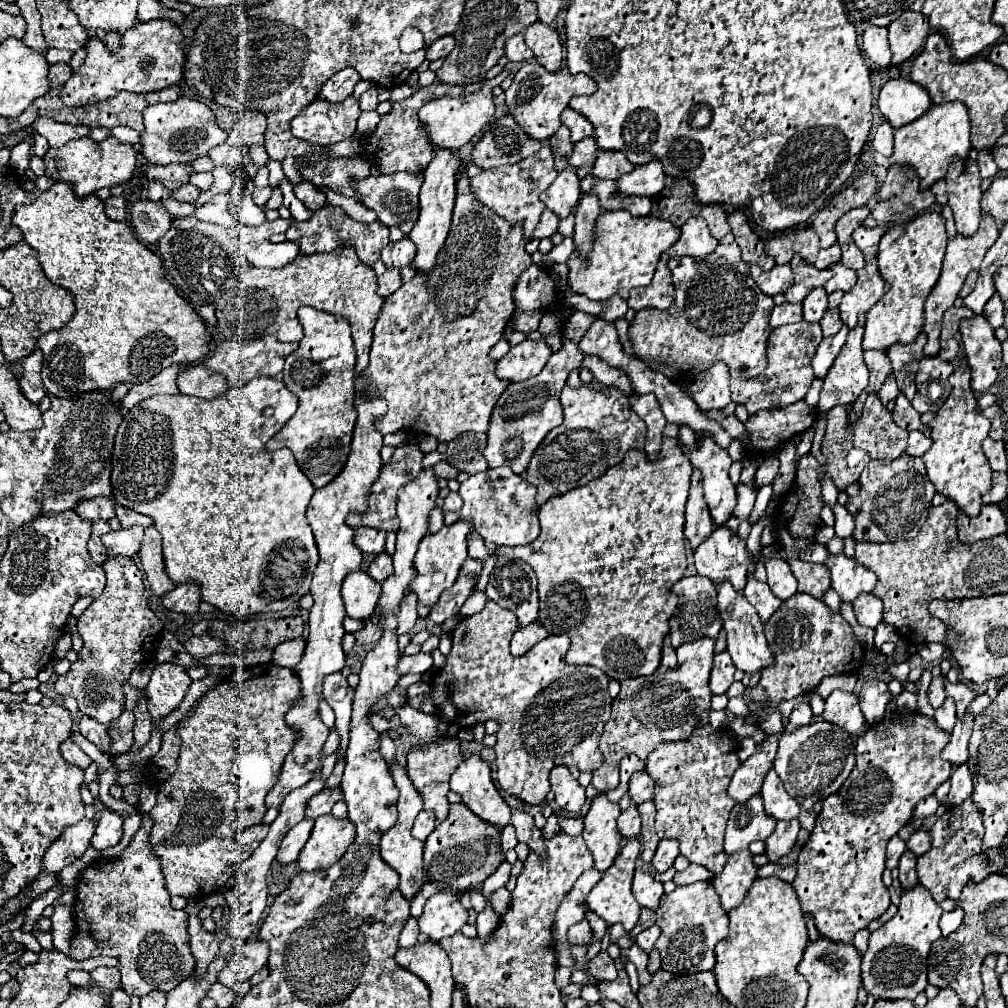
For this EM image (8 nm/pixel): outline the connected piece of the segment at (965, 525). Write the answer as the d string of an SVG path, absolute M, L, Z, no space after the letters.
M983 505L977 517L967 517L963 515L963 511L959 511L957 527L959 527L961 543L975 543L1005 533L1007 521L997 505Z

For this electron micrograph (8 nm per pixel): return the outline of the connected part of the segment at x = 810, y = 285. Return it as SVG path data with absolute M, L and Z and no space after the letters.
M799 255L791 259L791 269L795 273L795 283L785 293L787 303L803 303L803 299L809 295L809 291L813 291L817 287L823 287L833 277L831 269L819 271L815 267L809 267L809 265L803 263L803 259Z

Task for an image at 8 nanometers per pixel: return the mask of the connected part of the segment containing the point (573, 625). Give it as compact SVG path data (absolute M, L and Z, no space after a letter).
M665 437L661 445L661 453L657 461L649 461L643 451L629 451L625 459L617 465L611 467L605 475L599 479L593 479L593 483L587 483L585 487L577 487L565 495L557 495L549 499L539 509L539 519L541 519L541 535L533 543L525 547L499 547L497 549L497 559L499 557L519 557L525 563L529 563L537 575L539 581L539 621L549 633L567 633L571 639L571 647L567 651L565 661L571 665L593 665L603 669L611 679L615 681L625 681L631 677L641 677L641 675L651 675L661 663L661 647L663 639L669 633L669 619L677 607L677 597L673 597L671 587L677 583L687 569L687 555L685 549L685 537L683 537L683 515L685 515L685 505L689 494L689 479L691 479L693 467L687 459L687 455L681 451L675 439Z

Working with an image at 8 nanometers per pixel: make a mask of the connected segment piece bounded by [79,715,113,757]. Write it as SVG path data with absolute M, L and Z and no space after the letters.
M83 715L81 721L79 721L79 733L81 733L87 741L95 743L103 755L113 757L113 755L109 753L109 751L111 751L111 749L109 749L109 747L111 747L111 741L109 741L109 733L107 733L107 727L105 727L105 725L101 725L101 723L97 723L95 719L89 719L87 715Z

